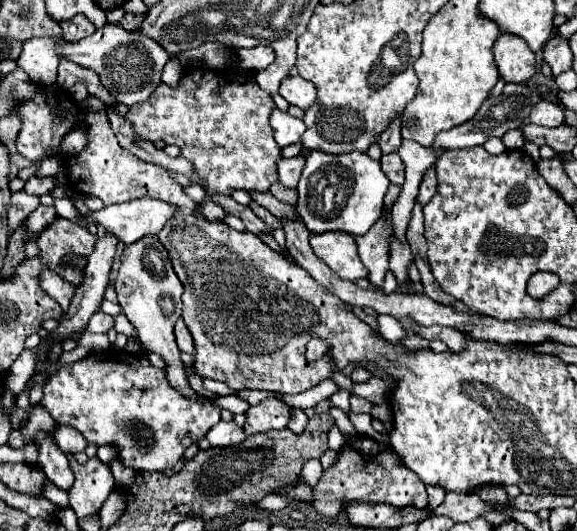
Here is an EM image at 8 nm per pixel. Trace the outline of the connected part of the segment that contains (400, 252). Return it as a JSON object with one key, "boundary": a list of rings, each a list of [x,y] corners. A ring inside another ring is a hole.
{"boundary":[[[391,240],[391,262],[389,262],[389,268],[391,268],[393,274],[397,276],[399,286],[409,280],[409,276],[407,276],[407,266],[409,266],[411,262],[413,262],[413,256],[411,256],[409,244],[401,244],[401,242],[397,242],[397,240]]]}

